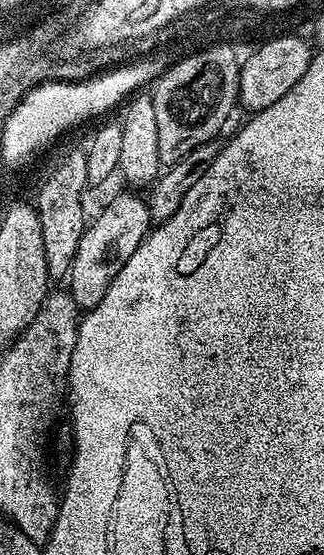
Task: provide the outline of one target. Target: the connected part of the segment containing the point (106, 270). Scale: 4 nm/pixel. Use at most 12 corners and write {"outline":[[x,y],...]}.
{"outline":[[138,193],[91,218],[68,292],[88,312],[152,230]]}

